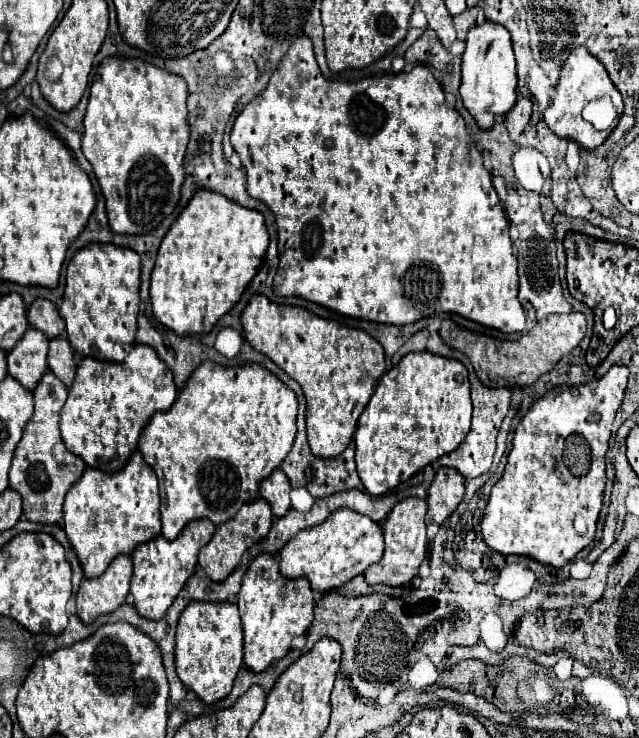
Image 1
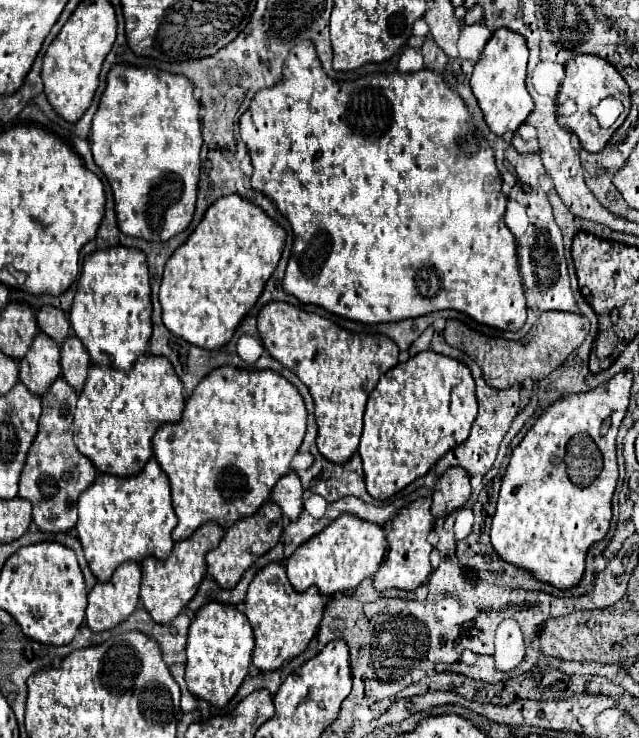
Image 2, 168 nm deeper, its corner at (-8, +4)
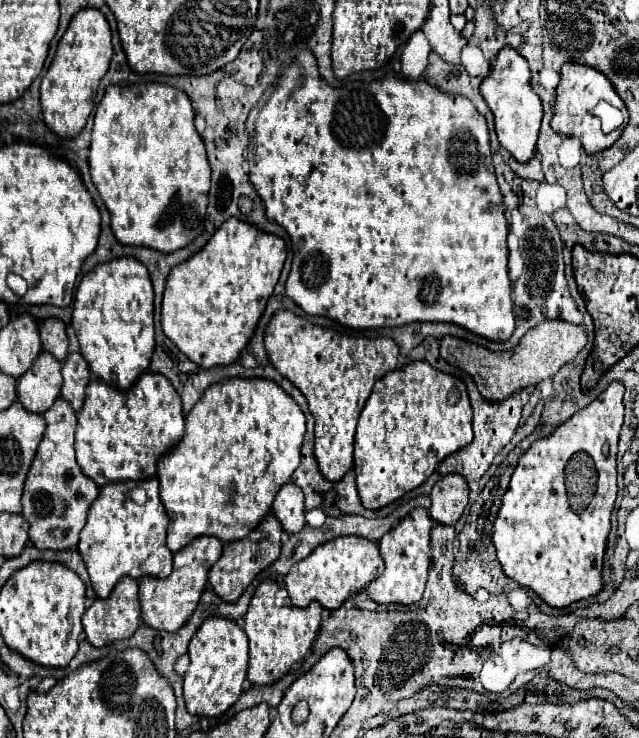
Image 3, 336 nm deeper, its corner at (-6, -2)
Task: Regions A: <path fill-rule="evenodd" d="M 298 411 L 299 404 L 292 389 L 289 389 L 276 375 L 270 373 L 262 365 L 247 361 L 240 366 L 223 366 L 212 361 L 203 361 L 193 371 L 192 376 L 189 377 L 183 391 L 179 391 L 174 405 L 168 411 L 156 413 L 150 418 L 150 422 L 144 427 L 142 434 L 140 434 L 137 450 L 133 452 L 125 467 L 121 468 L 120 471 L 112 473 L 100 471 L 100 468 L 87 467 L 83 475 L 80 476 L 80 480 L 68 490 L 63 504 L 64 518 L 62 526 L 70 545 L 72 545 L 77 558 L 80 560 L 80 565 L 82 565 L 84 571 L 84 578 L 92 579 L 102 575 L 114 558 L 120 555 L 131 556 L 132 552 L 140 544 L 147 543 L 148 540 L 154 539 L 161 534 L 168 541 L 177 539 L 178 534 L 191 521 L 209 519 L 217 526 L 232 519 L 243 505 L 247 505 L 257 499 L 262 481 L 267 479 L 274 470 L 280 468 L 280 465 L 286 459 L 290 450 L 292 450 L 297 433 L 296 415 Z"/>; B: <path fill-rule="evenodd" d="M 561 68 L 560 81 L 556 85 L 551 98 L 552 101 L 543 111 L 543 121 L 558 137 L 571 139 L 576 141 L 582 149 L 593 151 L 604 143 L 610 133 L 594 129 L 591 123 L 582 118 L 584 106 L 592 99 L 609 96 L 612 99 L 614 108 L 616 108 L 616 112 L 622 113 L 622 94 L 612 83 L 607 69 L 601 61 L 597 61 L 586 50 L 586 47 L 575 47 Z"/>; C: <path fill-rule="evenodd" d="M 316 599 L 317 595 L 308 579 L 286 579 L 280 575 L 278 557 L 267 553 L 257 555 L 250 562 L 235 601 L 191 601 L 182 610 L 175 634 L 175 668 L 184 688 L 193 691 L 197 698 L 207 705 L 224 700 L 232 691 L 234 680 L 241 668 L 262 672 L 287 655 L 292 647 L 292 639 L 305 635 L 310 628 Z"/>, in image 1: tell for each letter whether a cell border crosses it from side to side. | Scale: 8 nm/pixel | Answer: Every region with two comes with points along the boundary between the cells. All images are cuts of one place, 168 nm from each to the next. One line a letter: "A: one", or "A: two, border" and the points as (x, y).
A: two, border (136, 450), (140, 452), (143, 460), (153, 470), (158, 481), (161, 533)
B: one
C: two, border (235, 600), (242, 627), (242, 664), (244, 666)

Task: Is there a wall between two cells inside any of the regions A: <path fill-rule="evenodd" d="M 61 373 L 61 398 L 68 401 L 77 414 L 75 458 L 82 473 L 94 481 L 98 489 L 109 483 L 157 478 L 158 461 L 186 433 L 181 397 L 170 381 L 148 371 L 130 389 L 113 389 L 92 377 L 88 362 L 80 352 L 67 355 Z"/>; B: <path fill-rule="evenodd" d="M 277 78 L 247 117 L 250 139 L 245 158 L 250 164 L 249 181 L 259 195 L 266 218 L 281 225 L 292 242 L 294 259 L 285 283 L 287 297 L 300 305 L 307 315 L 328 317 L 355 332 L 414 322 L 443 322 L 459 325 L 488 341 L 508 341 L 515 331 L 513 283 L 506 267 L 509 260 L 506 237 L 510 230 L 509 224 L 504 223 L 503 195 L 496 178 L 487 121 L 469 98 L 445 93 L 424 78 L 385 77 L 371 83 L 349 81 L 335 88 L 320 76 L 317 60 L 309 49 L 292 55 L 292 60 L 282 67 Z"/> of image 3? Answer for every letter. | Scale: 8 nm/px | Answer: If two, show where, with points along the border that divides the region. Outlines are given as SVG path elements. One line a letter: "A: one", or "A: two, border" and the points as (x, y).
A: two, border (92, 377), (85, 388), (83, 404), (76, 413)
B: one

